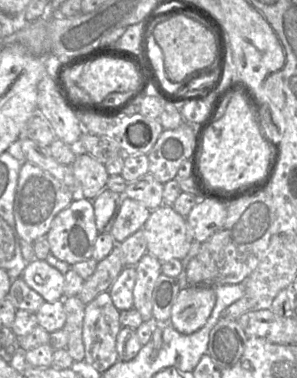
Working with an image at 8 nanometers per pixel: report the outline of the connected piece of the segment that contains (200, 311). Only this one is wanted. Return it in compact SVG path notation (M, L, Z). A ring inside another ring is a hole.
M186 285L171 309L169 324L181 334L192 334L205 325L215 304L214 287Z

